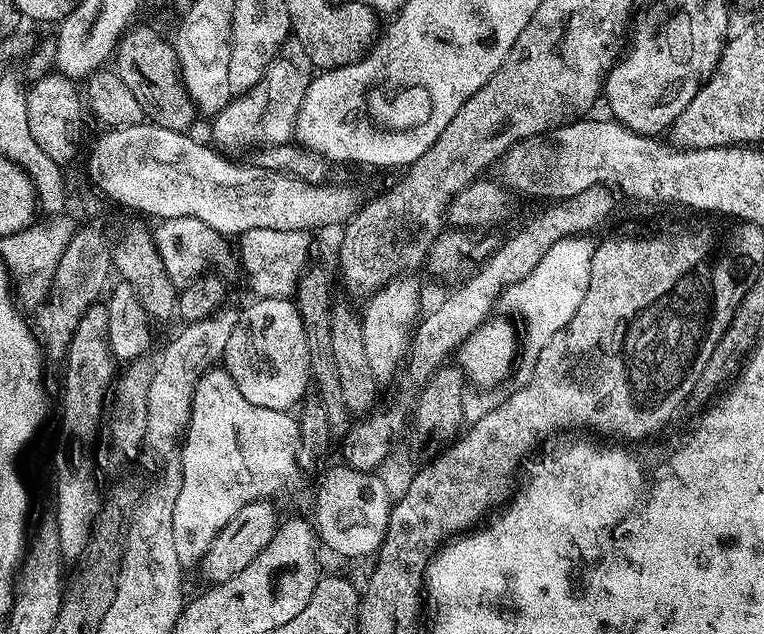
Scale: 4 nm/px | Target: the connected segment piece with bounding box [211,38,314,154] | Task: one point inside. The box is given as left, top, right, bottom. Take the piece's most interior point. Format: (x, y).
(267, 115)

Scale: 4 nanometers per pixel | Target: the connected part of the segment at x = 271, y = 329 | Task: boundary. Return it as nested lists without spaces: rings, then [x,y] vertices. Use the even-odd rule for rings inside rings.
[[[260,298],[255,302],[257,304],[241,311],[238,326],[234,326],[230,342],[226,342],[222,364],[230,378],[234,378],[238,390],[242,390],[242,398],[246,398],[246,402],[266,406],[269,413],[274,410],[286,412],[295,409],[309,391],[310,350],[306,330],[291,299]]]

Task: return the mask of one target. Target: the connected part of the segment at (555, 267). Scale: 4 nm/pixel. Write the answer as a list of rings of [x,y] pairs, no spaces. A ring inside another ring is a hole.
[[[584,236],[560,239],[539,260],[534,270],[523,279],[502,290],[499,307],[506,312],[516,312],[523,324],[526,336],[527,356],[535,359],[550,338],[567,326],[577,313],[586,296],[590,282],[590,263],[593,262],[594,246]]]

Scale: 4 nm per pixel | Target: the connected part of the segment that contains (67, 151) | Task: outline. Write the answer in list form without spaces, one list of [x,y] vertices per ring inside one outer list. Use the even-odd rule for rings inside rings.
[[[59,70],[51,71],[45,71],[37,80],[31,81],[26,98],[26,122],[30,122],[30,134],[34,134],[34,142],[38,142],[42,154],[55,164],[64,166],[75,156],[76,147],[80,144],[86,105],[77,81]]]

